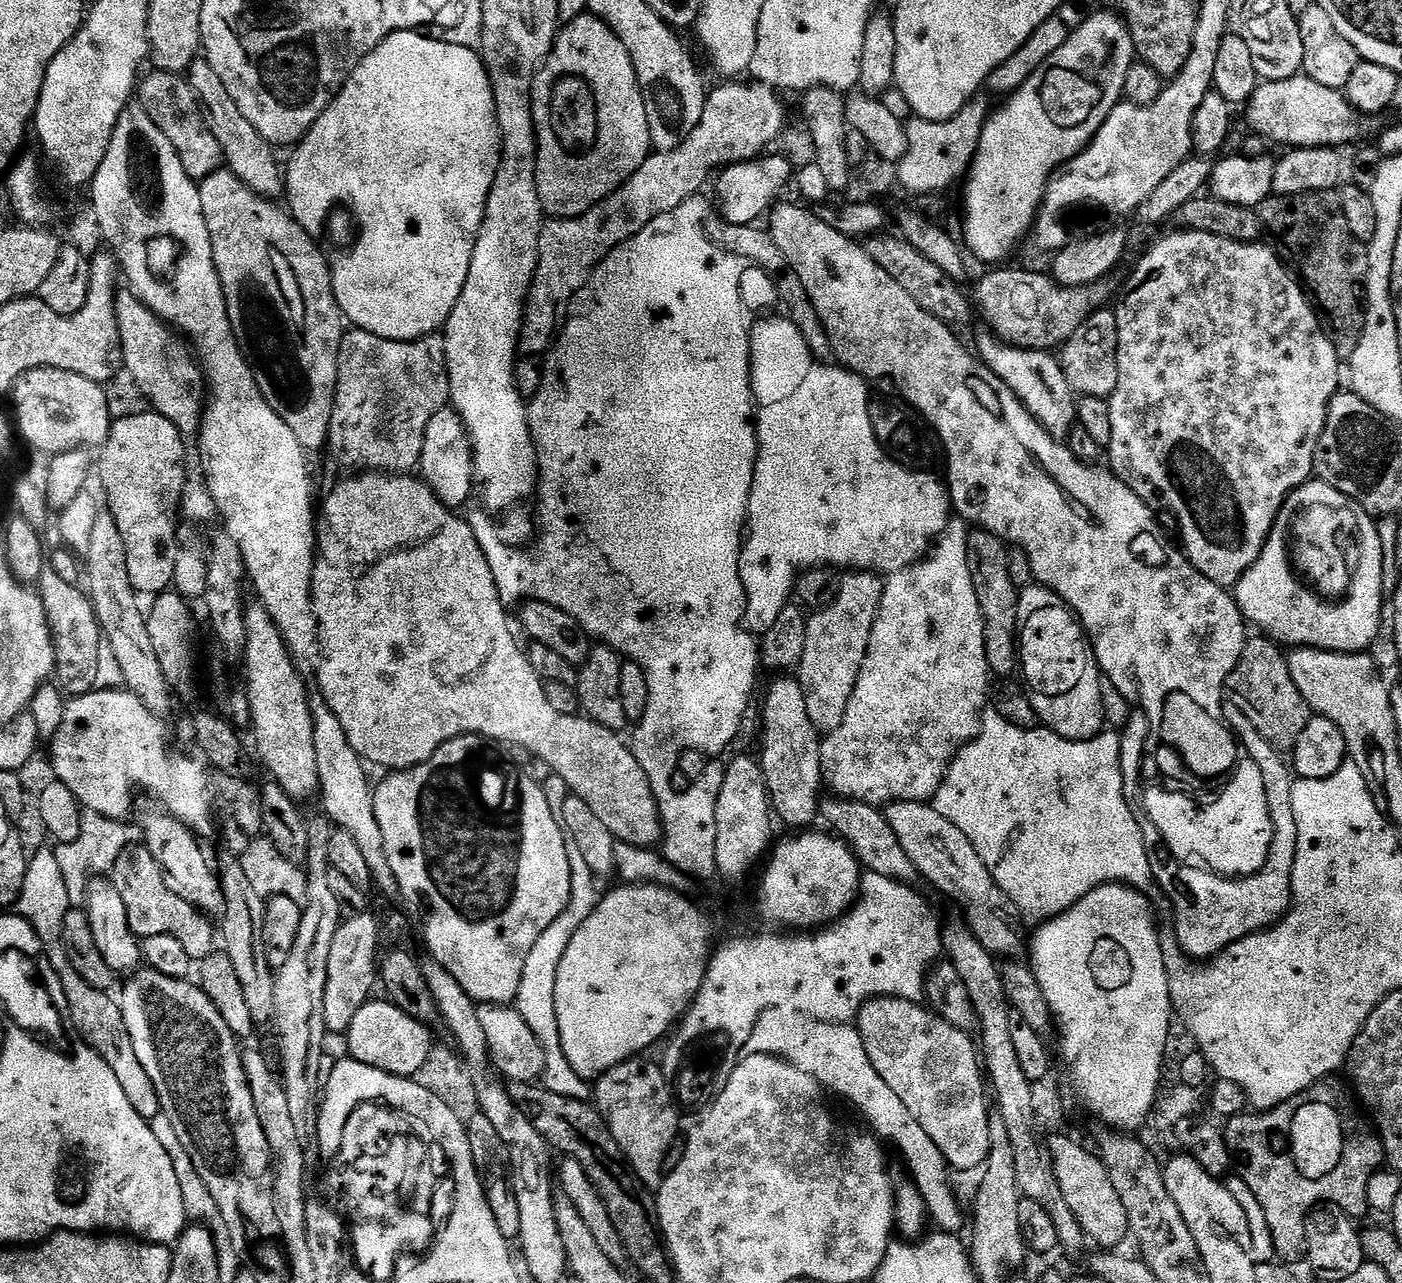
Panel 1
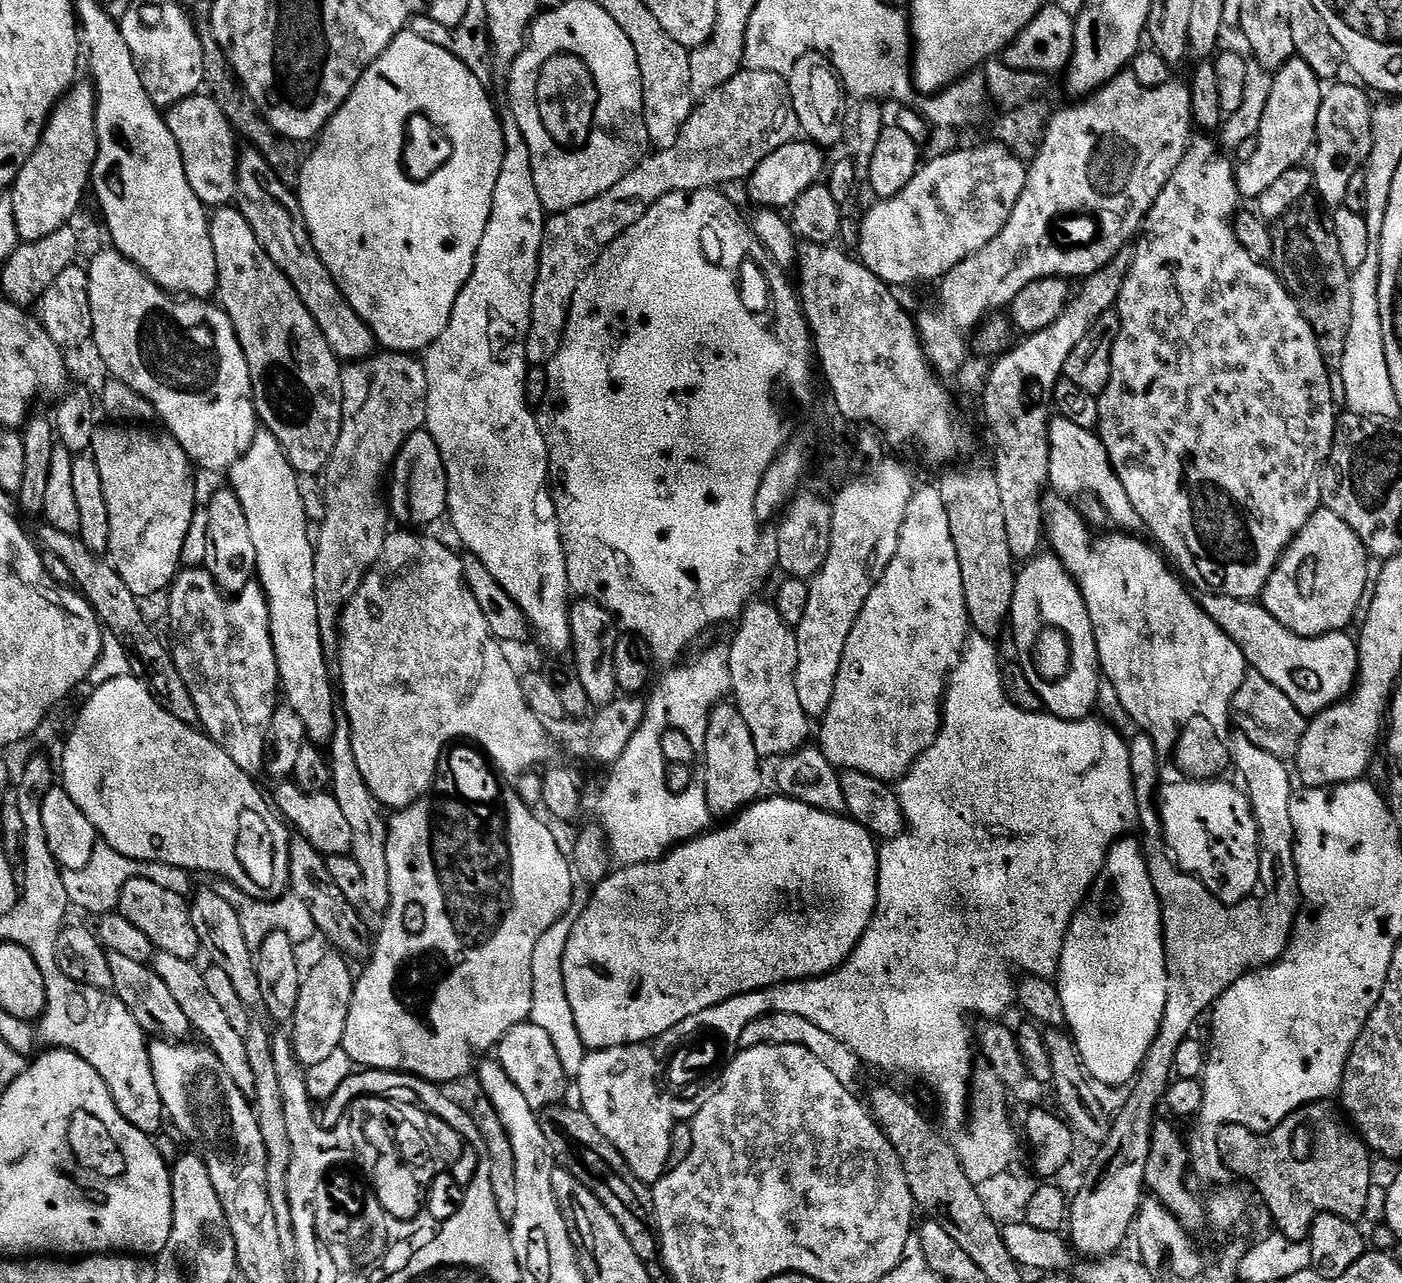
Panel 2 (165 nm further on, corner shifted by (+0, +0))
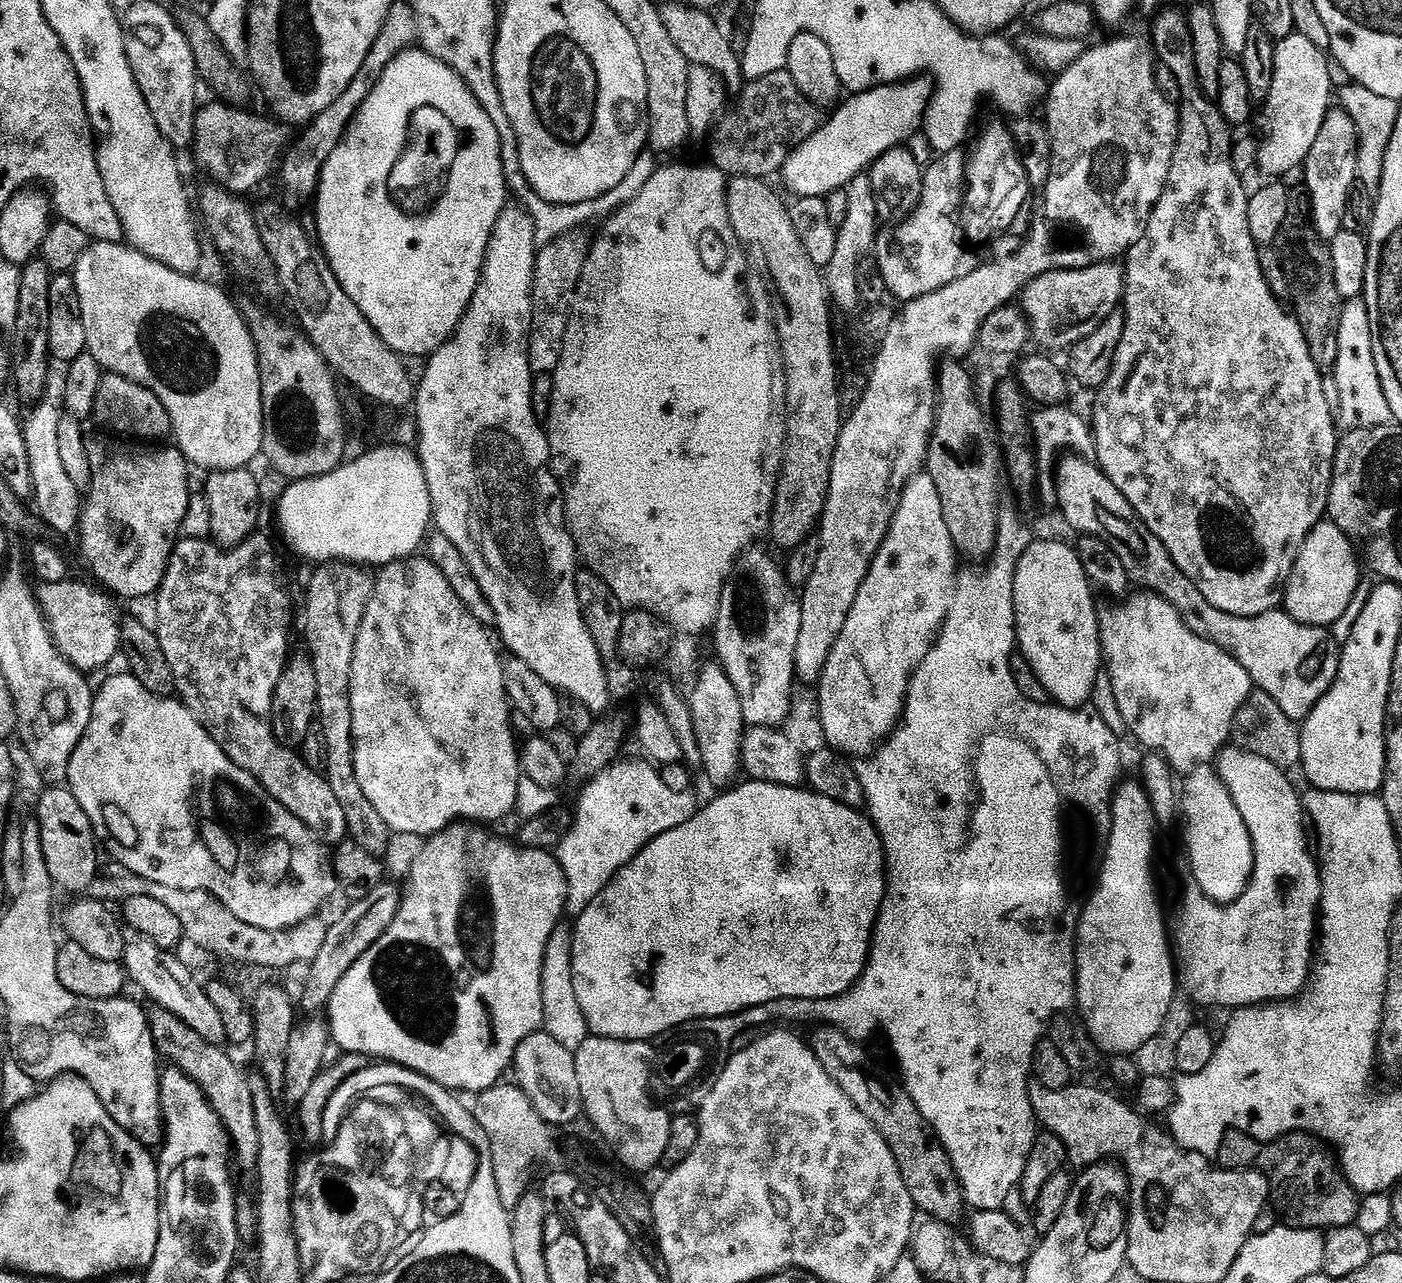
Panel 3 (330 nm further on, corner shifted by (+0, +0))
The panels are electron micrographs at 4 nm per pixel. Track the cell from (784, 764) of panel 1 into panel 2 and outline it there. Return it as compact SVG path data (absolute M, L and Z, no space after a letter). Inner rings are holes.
M749 603L735 625L736 637L728 652L726 671L732 679L731 695L736 695L734 705L750 728L758 755L779 758L809 743L810 717L802 710L802 702L798 702L798 642L793 625L786 623L782 614L778 614L775 603L756 603Z

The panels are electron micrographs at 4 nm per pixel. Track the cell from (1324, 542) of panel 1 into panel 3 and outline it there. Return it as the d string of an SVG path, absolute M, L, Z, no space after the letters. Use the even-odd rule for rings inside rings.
M1331 522L1316 524L1298 554L1292 577L1288 579L1283 611L1312 628L1328 628L1338 623L1347 614L1360 588L1359 563L1357 549L1346 533Z

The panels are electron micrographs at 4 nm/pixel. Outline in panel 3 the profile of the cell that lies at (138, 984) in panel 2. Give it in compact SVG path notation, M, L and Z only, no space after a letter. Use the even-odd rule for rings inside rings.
M157 1009L149 1017L149 1024L157 1053L161 1057L166 1056L172 1060L170 1062L195 1081L207 1100L211 1102L212 1109L223 1122L225 1135L234 1153L235 1163L237 1160L242 1167L248 1170L255 1169L260 1145L257 1119L254 1115L253 1083L249 1082L235 1060L220 1048L221 1045L202 1038L200 1034L191 1030L169 1011Z

